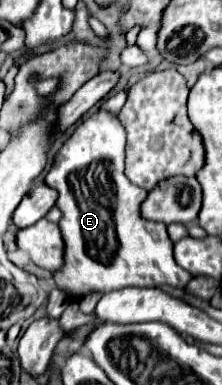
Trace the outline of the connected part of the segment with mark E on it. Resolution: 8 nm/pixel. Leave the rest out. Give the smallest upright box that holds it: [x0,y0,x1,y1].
[44,111,192,301]

